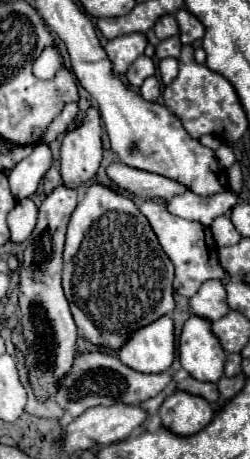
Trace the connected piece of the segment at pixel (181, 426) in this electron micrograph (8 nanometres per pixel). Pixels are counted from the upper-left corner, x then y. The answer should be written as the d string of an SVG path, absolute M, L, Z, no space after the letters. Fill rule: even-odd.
M179 390L159 408L163 428L177 436L197 434L213 420L213 414L213 406L207 400Z

